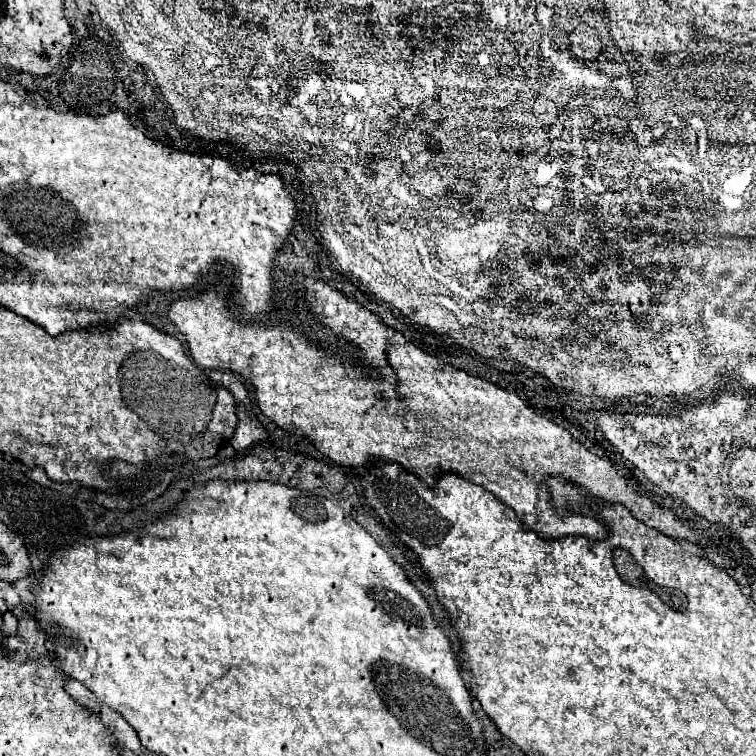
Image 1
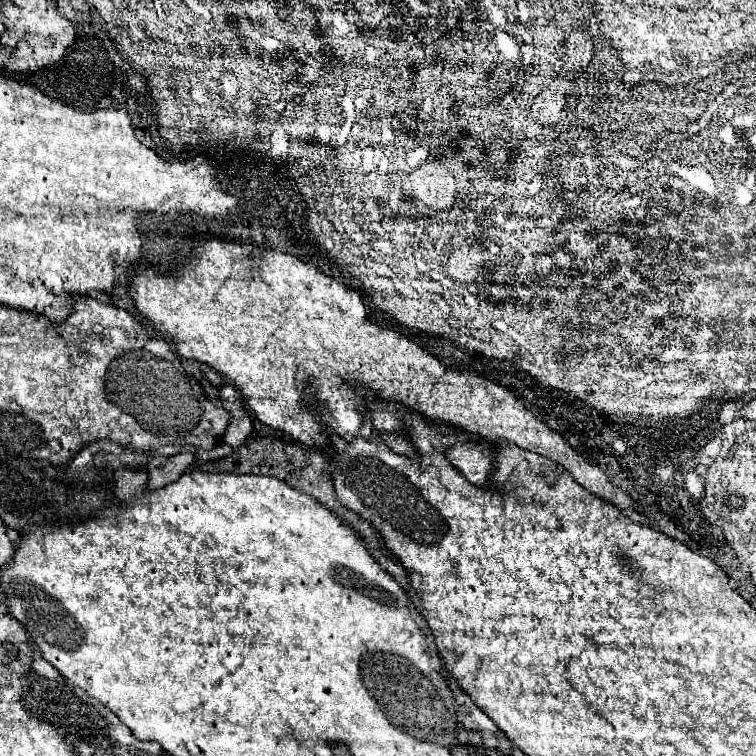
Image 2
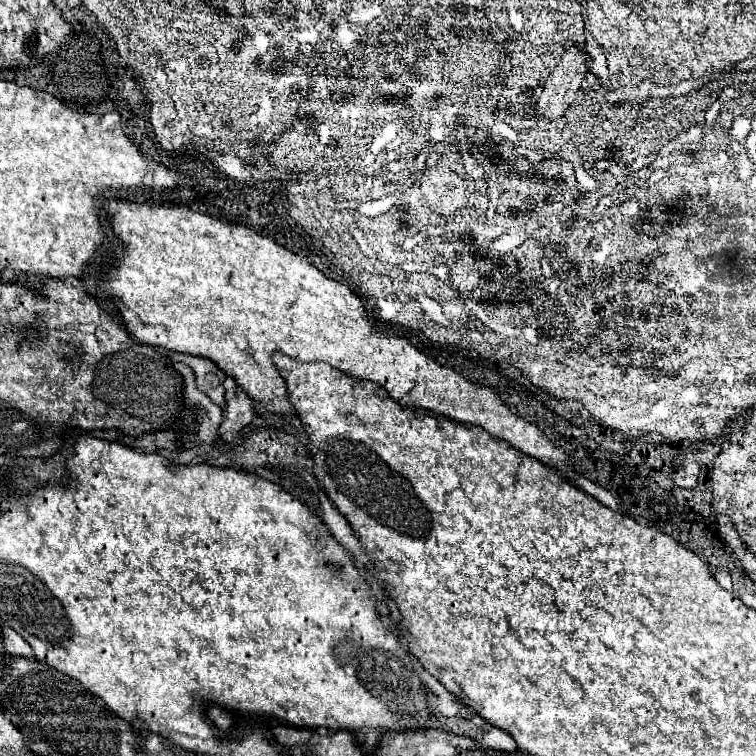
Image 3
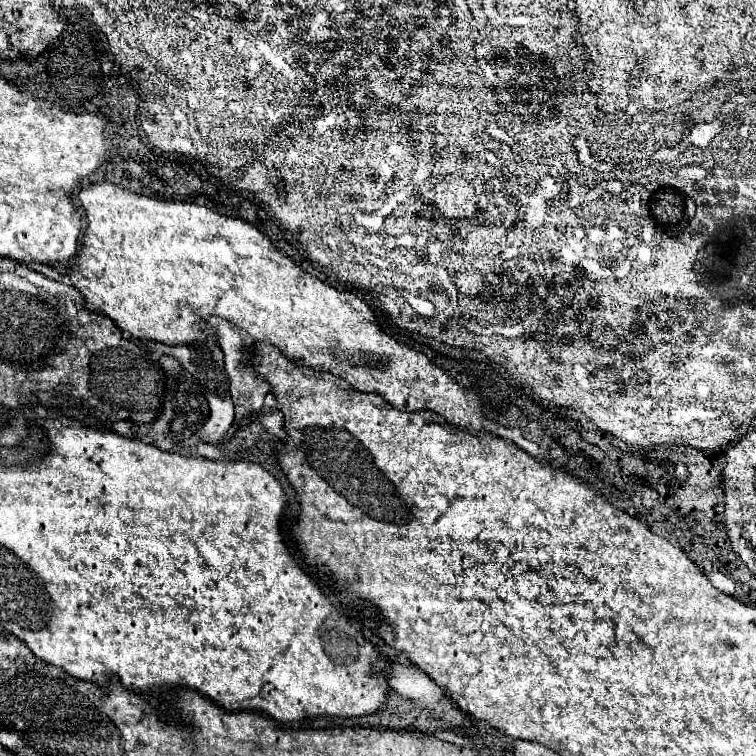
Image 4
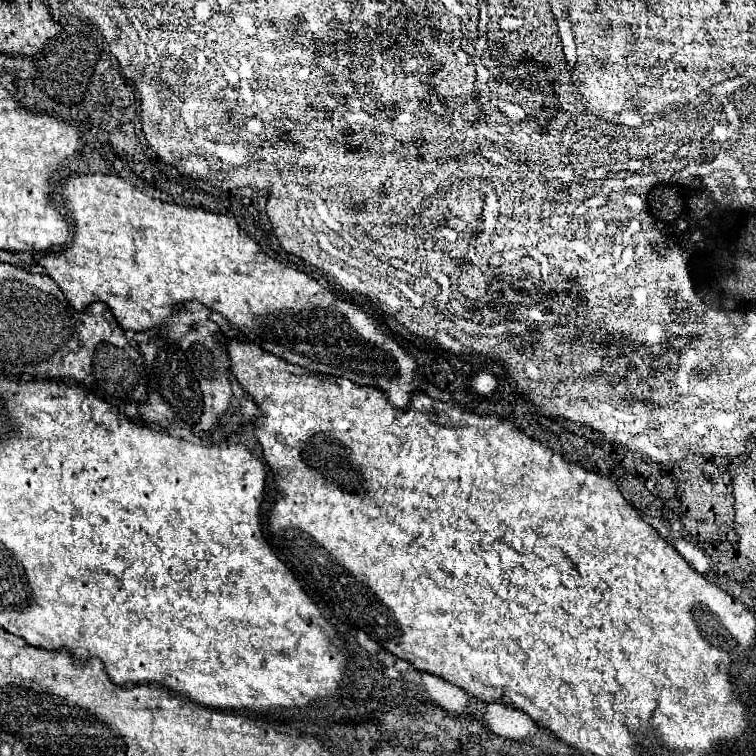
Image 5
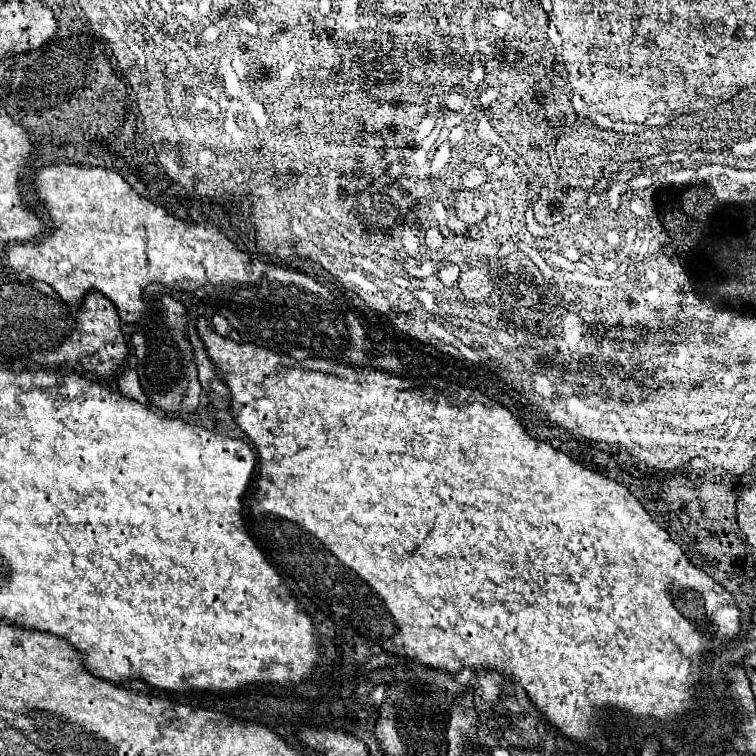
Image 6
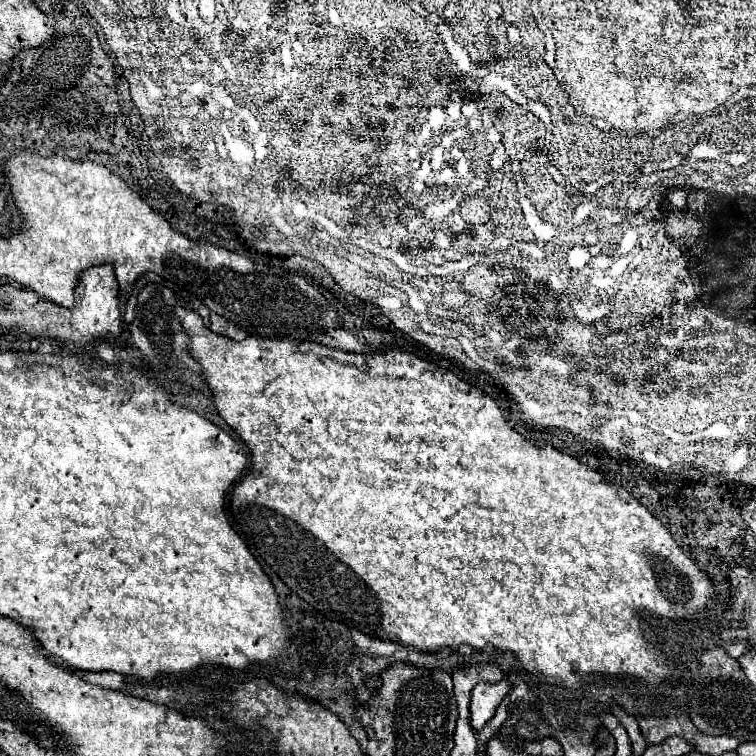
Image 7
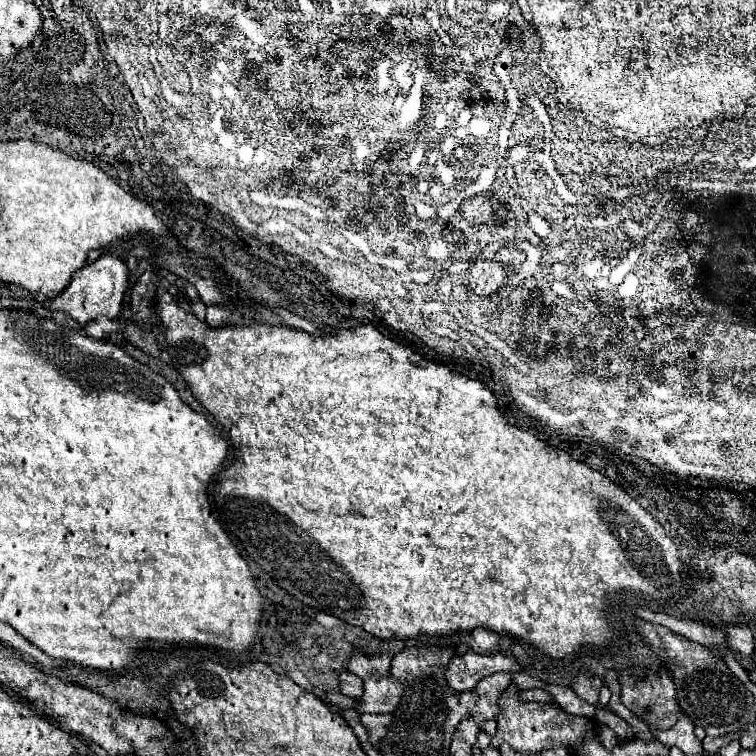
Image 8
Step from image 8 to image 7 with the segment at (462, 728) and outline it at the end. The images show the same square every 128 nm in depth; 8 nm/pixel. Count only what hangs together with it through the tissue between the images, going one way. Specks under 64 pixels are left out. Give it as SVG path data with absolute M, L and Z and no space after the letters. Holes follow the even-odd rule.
M506 680L502 682L480 682L472 690L472 704L470 704L470 718L474 732L480 732L482 726L494 716L498 704L504 700L504 696L510 692L510 684Z

